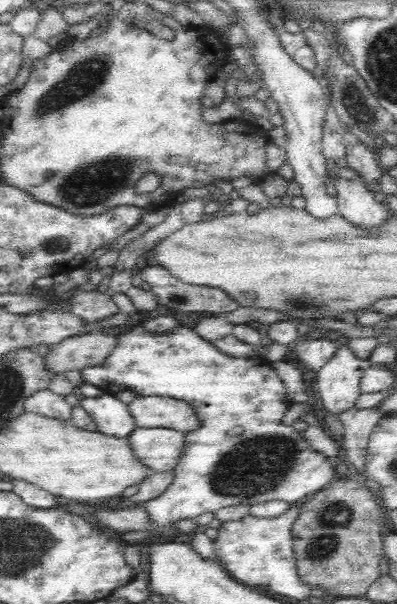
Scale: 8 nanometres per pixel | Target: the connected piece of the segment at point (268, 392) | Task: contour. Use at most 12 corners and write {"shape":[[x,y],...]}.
{"shape":[[187,327],[117,337],[82,381],[193,406],[143,547],[337,478],[259,356]]}

